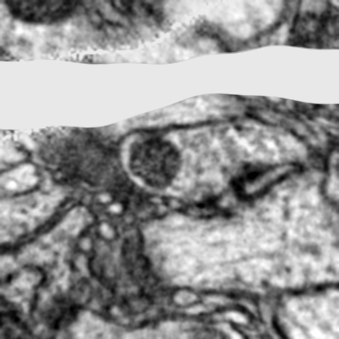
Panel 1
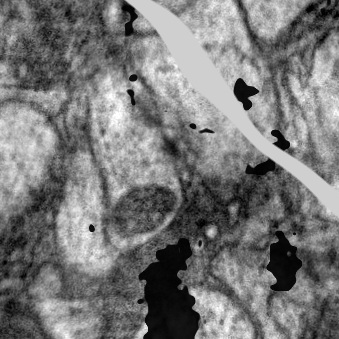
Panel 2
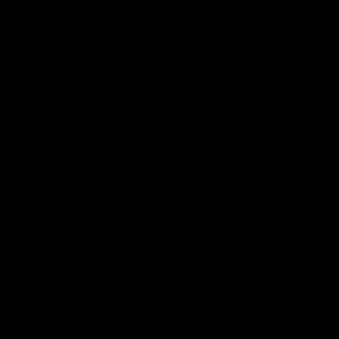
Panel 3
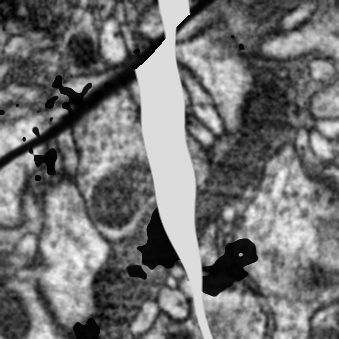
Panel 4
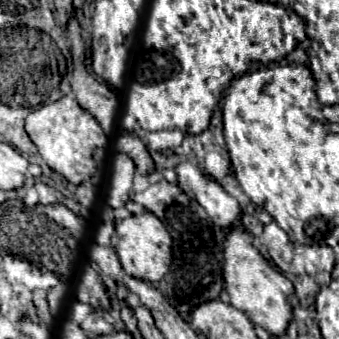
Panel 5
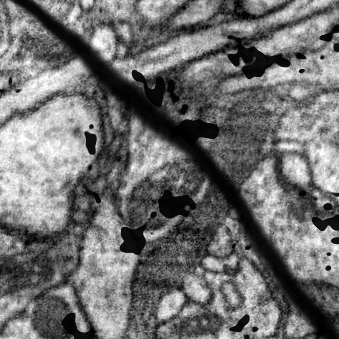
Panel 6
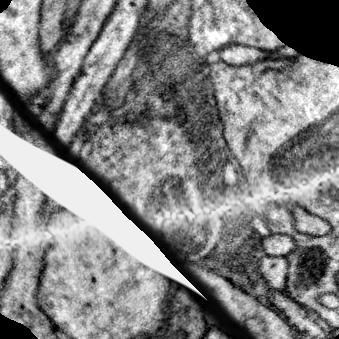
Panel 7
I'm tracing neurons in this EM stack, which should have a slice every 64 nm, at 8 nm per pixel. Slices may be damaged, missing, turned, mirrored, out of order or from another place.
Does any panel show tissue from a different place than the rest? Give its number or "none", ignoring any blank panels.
5

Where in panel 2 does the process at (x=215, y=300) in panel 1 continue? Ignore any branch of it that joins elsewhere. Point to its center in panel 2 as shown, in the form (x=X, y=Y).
(x=301, y=123)

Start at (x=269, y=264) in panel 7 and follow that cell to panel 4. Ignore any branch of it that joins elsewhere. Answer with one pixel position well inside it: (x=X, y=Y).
(x=149, y=312)

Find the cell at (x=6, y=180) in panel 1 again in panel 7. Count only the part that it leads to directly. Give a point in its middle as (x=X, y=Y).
(x=277, y=245)

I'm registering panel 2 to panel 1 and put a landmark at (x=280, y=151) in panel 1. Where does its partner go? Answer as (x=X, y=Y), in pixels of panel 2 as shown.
(x=114, y=84)

